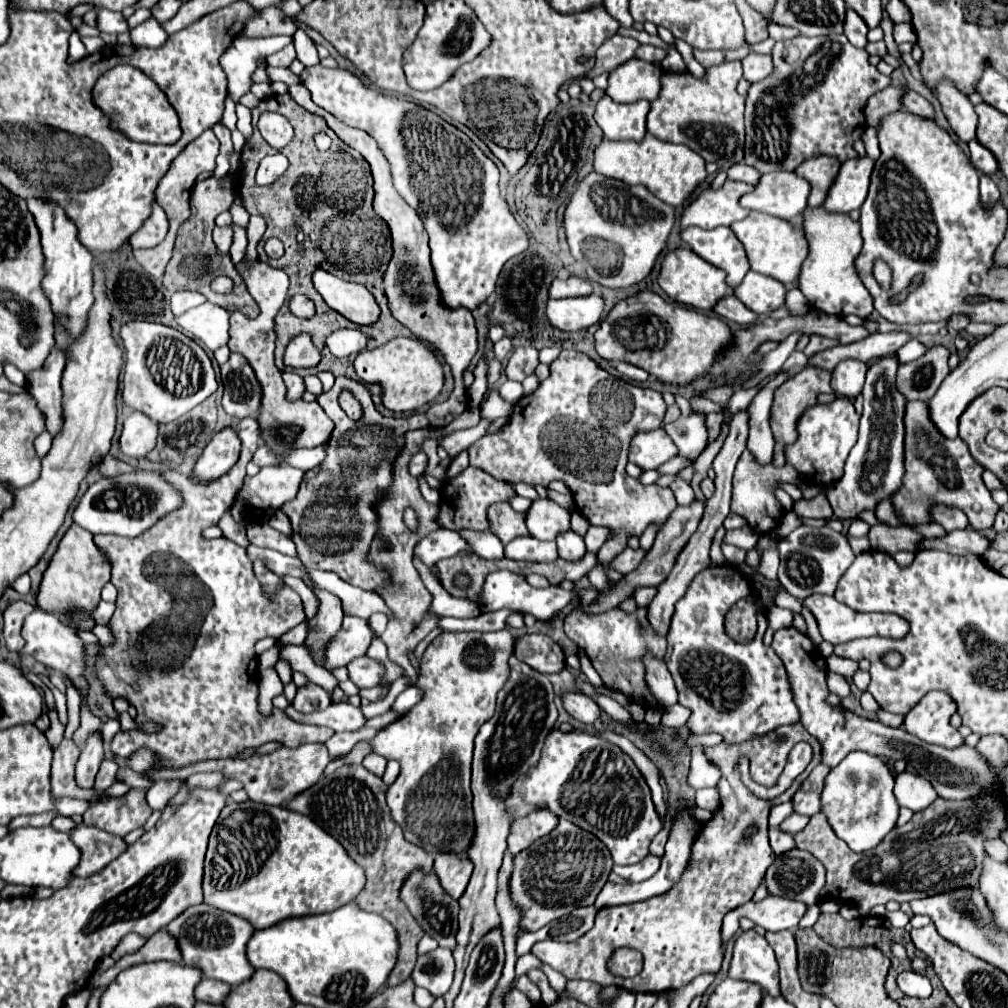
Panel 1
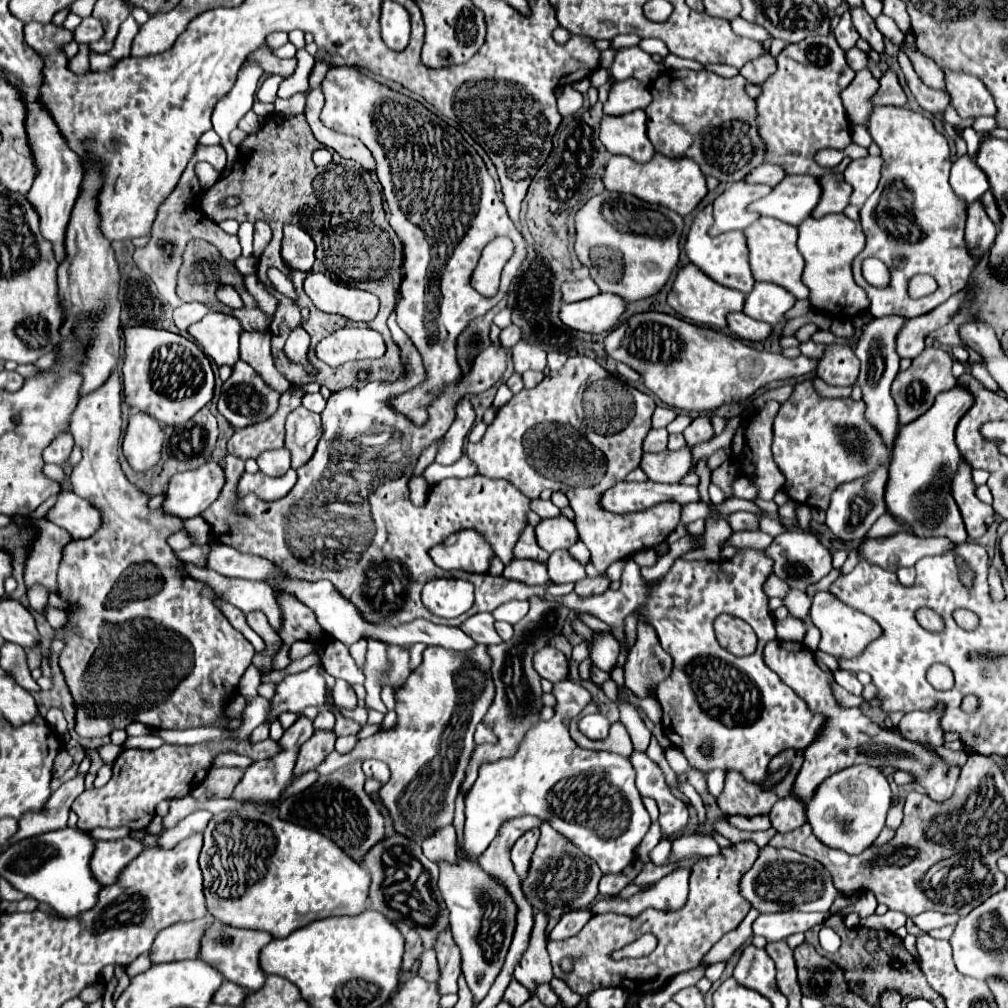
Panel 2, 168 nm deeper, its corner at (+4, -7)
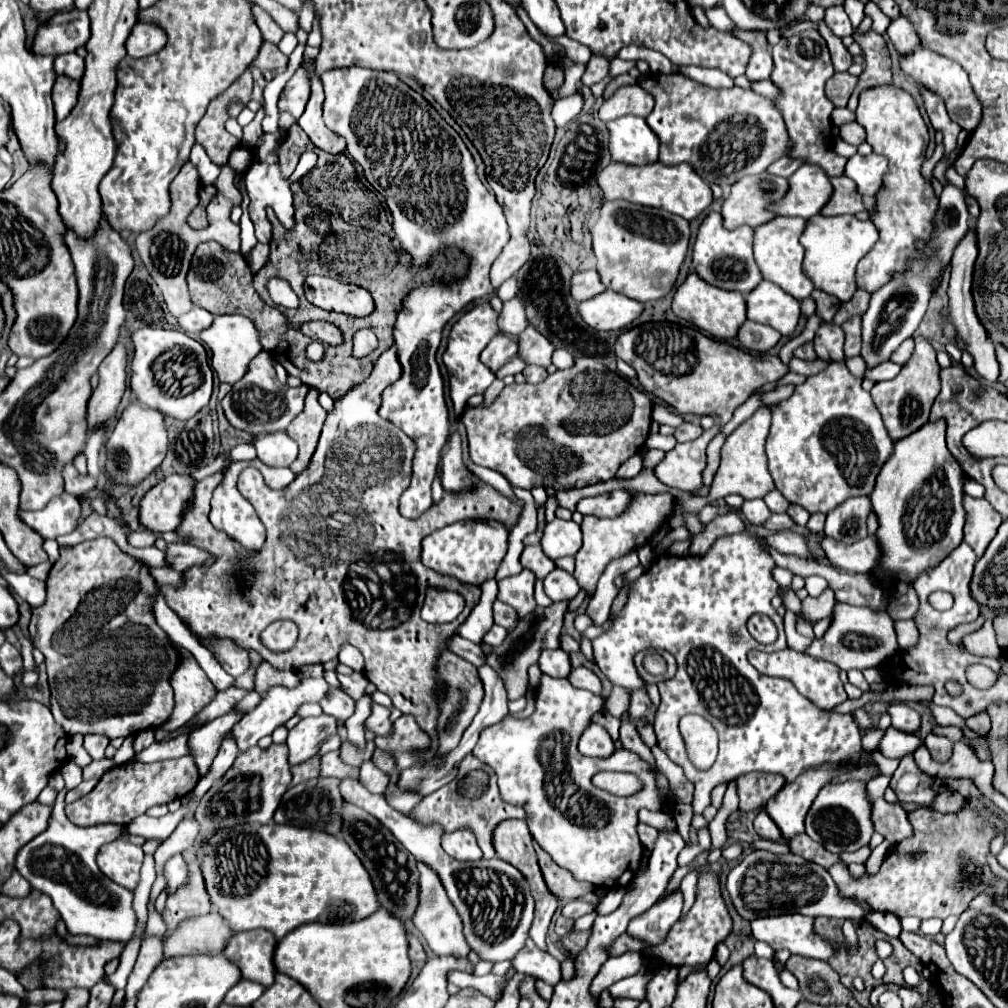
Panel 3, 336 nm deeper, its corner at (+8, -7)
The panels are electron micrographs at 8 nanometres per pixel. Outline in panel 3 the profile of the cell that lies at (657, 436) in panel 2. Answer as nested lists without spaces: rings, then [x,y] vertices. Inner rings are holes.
[[[634,454],[632,458],[628,458],[620,468],[618,468],[618,472],[616,472],[616,478],[634,478],[638,472],[642,470],[642,458],[640,458],[640,454]]]

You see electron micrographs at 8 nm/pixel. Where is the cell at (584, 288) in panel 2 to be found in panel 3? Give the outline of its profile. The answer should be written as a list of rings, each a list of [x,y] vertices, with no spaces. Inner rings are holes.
[[[596,270],[574,272],[574,276],[572,276],[572,288],[570,288],[570,292],[574,294],[574,300],[582,302],[582,300],[598,296],[604,290],[606,290],[606,286],[600,282],[600,276],[598,276]]]

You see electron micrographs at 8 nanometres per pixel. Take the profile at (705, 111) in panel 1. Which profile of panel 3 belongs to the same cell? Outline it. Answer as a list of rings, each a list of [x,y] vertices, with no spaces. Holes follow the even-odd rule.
[[[652,74],[638,84],[656,98],[656,106],[652,114],[646,118],[648,126],[660,138],[660,162],[666,166],[678,166],[682,162],[690,164],[706,182],[718,184],[728,190],[734,182],[744,176],[766,172],[766,168],[778,158],[786,156],[792,148],[792,140],[788,138],[782,114],[776,110],[774,102],[752,92],[734,86],[732,90],[716,90],[710,86],[702,86],[682,74]]]

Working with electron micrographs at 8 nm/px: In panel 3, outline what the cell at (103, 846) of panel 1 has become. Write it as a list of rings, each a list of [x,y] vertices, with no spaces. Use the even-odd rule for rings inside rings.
[[[124,838],[102,846],[102,850],[98,852],[98,866],[102,866],[102,872],[116,884],[126,886],[128,890],[134,890],[138,886],[142,862],[142,848]]]

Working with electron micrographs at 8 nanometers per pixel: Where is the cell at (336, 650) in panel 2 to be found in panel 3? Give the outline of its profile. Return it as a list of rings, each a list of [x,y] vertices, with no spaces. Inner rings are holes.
[[[337,672],[338,680],[340,680],[340,688],[346,692],[355,702],[364,694],[369,683],[363,672],[353,672],[350,676],[344,676]]]

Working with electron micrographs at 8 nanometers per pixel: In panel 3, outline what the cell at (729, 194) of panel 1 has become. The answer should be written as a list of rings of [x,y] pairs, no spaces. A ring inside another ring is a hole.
[[[768,172],[738,180],[730,190],[730,196],[722,204],[724,226],[738,228],[748,224],[756,228],[764,222],[770,222],[772,218],[776,218],[776,214],[770,212],[768,206],[782,200],[786,192],[788,178]]]

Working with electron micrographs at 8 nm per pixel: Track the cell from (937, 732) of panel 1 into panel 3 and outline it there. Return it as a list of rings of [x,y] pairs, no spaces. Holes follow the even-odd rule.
[[[892,702],[888,704],[888,714],[892,716],[892,726],[898,730],[906,730],[910,734],[918,732],[920,728],[920,714],[910,708],[906,702]]]

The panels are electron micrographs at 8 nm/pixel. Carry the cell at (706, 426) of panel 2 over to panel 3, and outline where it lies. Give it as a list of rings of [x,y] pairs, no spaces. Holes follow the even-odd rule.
[[[682,422],[682,424],[676,428],[674,438],[676,438],[678,442],[690,442],[690,440],[696,440],[700,434],[702,434],[700,424],[696,424],[696,422]]]

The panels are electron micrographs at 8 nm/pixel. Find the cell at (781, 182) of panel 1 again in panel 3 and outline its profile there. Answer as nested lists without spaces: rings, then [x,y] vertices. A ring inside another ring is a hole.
[[[806,164],[790,176],[790,190],[782,202],[770,206],[780,216],[812,218],[820,214],[832,196],[832,184],[826,172],[816,164]]]

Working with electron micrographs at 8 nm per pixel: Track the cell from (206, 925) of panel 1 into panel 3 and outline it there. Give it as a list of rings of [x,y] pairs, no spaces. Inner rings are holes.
[[[250,930],[238,932],[230,938],[224,948],[224,956],[228,956],[240,970],[246,980],[254,980],[262,986],[272,986],[276,976],[274,966],[274,950],[278,940],[274,934],[266,930]]]

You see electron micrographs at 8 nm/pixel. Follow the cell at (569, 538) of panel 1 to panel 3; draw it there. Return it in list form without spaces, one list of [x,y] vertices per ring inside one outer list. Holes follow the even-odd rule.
[[[554,568],[544,578],[544,590],[552,602],[570,602],[580,592],[580,586],[572,574],[560,568]]]

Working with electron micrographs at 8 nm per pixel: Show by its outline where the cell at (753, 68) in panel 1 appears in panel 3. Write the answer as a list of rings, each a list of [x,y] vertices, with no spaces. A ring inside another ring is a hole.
[[[734,28],[734,36],[740,38],[742,42],[750,44],[752,56],[746,68],[746,78],[748,80],[766,80],[772,74],[772,54],[770,54],[770,44],[766,40],[764,32],[744,32],[742,28]]]

